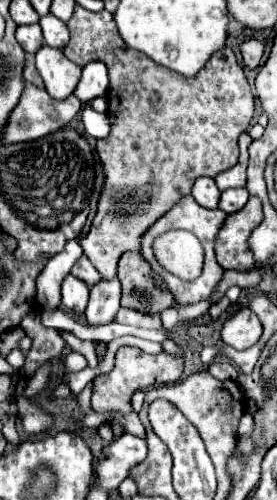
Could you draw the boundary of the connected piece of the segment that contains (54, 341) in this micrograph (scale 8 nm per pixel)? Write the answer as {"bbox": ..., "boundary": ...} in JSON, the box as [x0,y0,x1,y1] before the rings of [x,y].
{"bbox":[20,313,66,377],"boundary":[[[30,313],[22,319],[20,327],[26,331],[26,335],[36,343],[36,351],[26,353],[26,365],[24,365],[24,375],[30,377],[40,365],[46,361],[52,361],[54,357],[62,355],[62,349],[66,347],[66,341],[62,339],[58,329],[48,329],[40,323],[38,313]]]}

